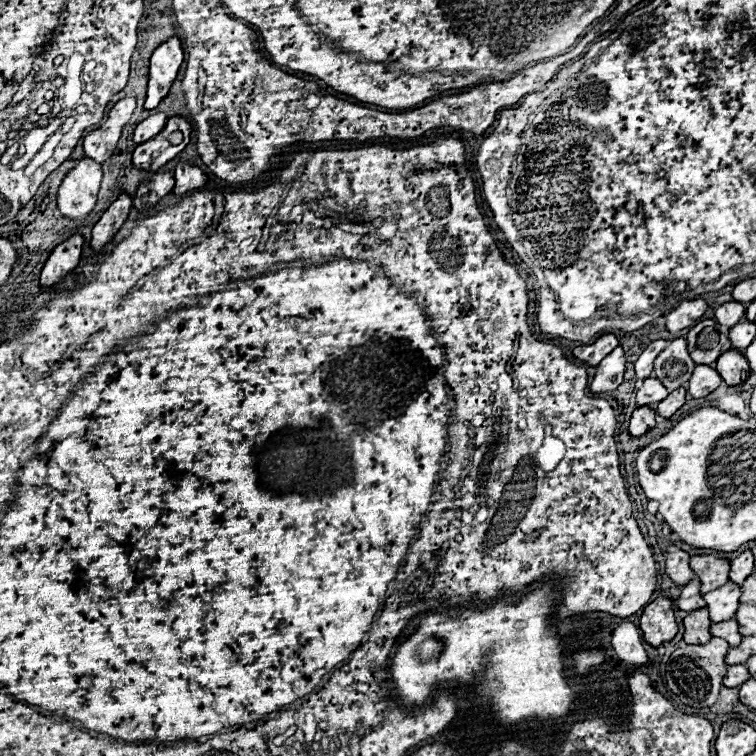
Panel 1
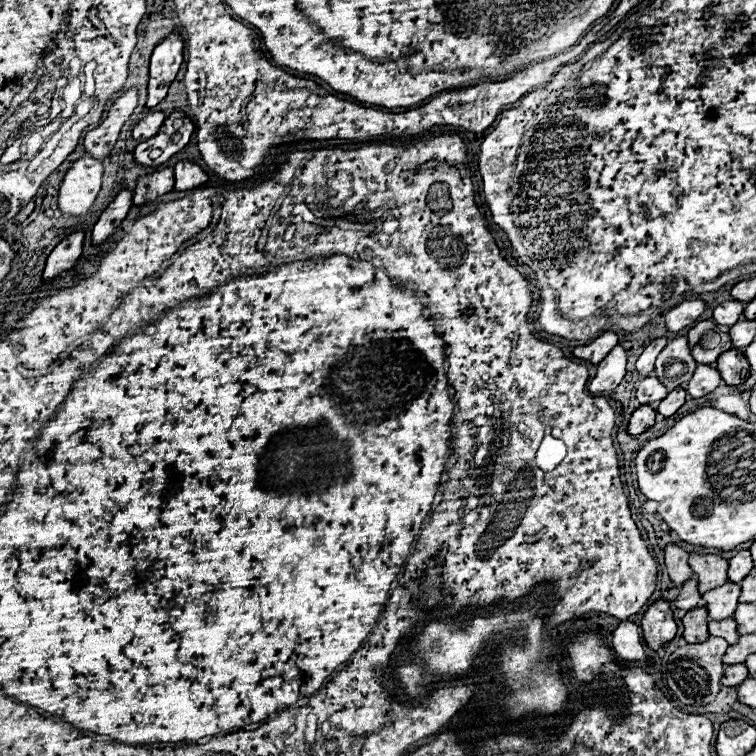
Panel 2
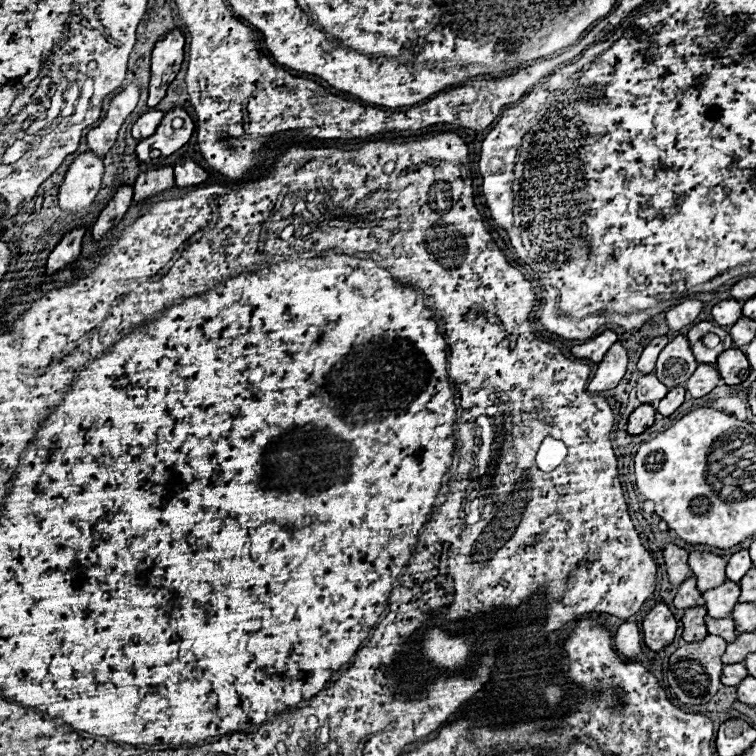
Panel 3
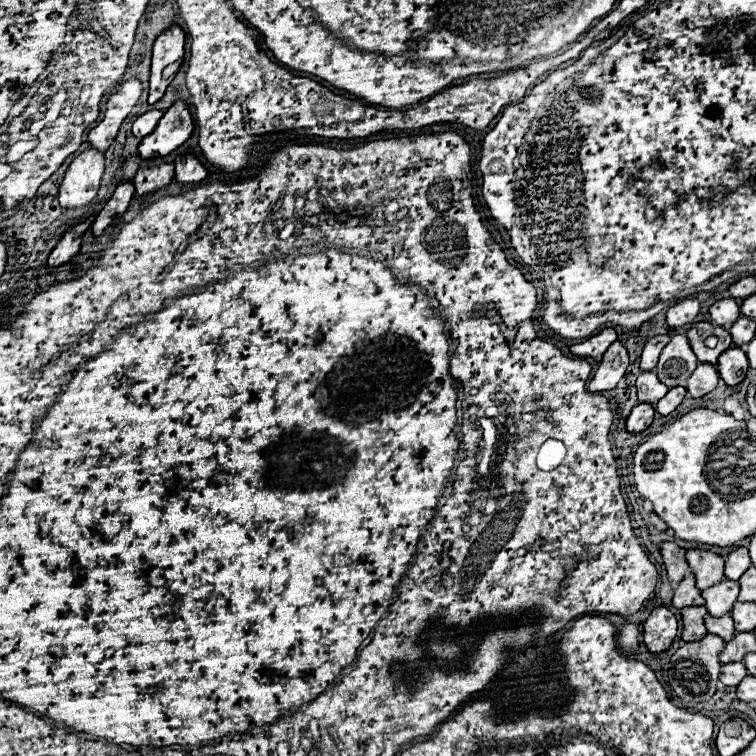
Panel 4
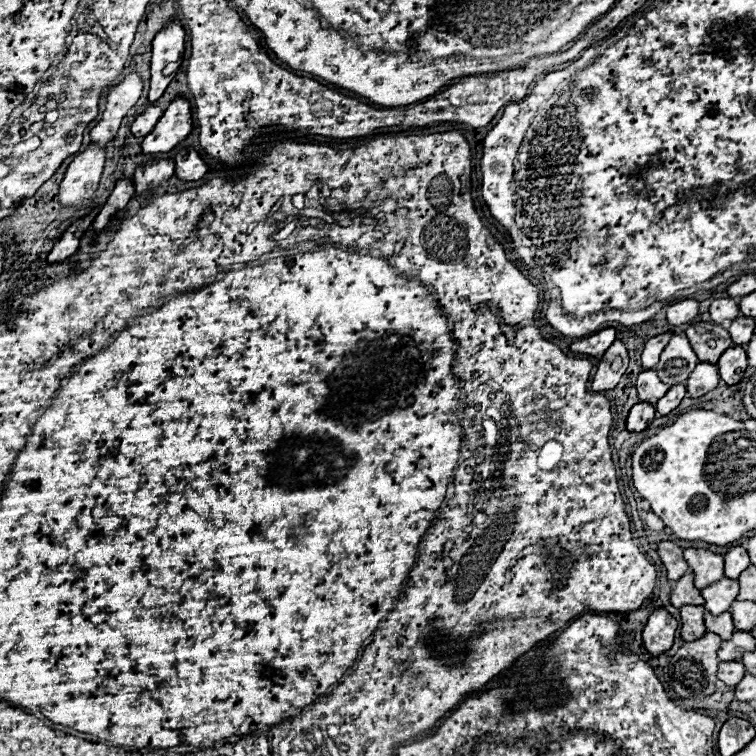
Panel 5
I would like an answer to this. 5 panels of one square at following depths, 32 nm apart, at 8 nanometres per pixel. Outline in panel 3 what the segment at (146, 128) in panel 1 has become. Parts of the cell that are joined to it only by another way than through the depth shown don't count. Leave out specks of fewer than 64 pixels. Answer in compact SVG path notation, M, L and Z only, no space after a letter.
M152 110L152 112L146 112L144 116L140 116L134 126L132 126L132 136L138 138L138 140L144 140L148 136L152 136L156 132L156 126L160 124L160 120L164 118L164 112L160 110Z

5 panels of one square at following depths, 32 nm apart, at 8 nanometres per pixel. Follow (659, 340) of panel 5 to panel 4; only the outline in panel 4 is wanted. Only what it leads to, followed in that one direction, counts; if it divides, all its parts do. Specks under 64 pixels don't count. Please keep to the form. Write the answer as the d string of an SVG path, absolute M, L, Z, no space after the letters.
M668 334L650 338L648 344L646 344L644 350L642 350L640 368L642 368L642 370L654 370L654 368L656 368L656 362L658 362L658 356L660 356L662 348L664 348L668 342L670 342L670 336L668 336Z

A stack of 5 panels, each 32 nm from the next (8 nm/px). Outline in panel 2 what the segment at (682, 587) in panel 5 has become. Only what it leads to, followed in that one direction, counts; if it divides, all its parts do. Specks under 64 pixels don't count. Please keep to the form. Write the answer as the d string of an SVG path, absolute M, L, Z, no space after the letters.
M692 576L690 580L686 580L682 586L680 586L680 592L674 600L674 606L680 608L680 610L690 610L690 608L696 608L696 606L704 606L704 600L698 592L698 582L696 582L696 576Z

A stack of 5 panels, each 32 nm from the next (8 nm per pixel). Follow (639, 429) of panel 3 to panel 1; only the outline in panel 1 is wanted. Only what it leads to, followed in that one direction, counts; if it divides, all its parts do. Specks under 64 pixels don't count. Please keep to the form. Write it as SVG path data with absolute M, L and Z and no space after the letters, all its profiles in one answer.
M648 406L636 408L634 414L632 414L632 420L630 420L630 434L632 436L646 434L650 428L656 426L654 418L656 418L656 412L652 408L648 408Z

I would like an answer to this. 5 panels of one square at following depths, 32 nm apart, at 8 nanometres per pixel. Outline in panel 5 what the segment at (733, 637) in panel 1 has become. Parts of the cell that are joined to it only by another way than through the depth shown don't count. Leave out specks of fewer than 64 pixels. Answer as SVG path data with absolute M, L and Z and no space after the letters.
M724 612L724 614L704 614L704 626L708 632L714 632L718 634L722 640L724 638L730 638L732 632L734 632L734 624L732 624L732 614L730 612Z

